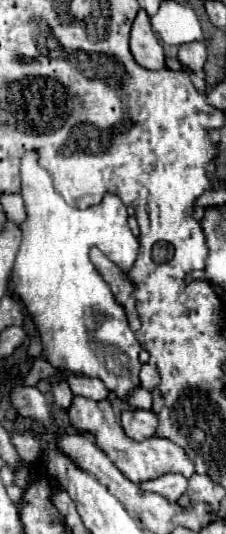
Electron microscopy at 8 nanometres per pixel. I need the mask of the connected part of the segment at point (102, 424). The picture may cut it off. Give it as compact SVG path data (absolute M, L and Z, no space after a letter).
M100 400L98 408L92 408L92 434L96 436L96 446L100 450L104 450L106 456L116 464L116 468L136 484L152 480L156 476L162 476L166 472L180 472L186 478L190 478L194 474L194 464L188 458L188 454L180 446L170 442L168 438L150 436L142 442L128 438L120 426L120 422L116 420L108 400Z

